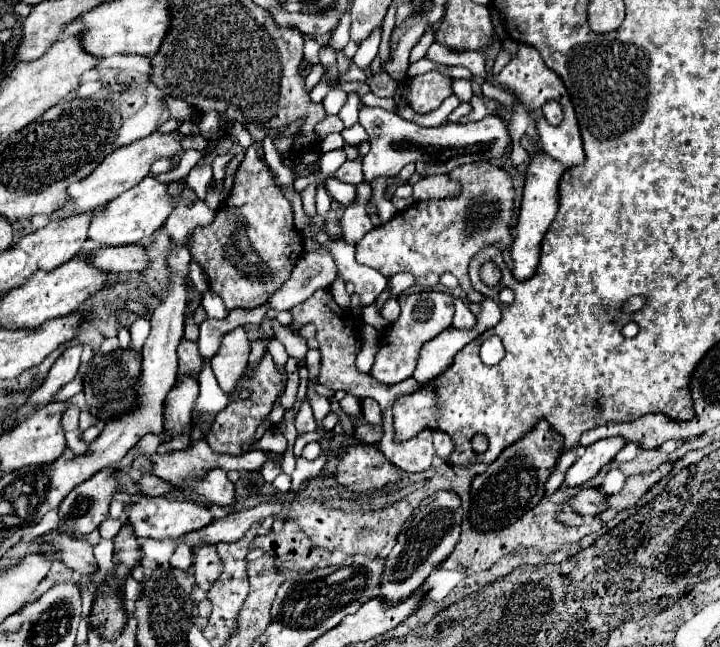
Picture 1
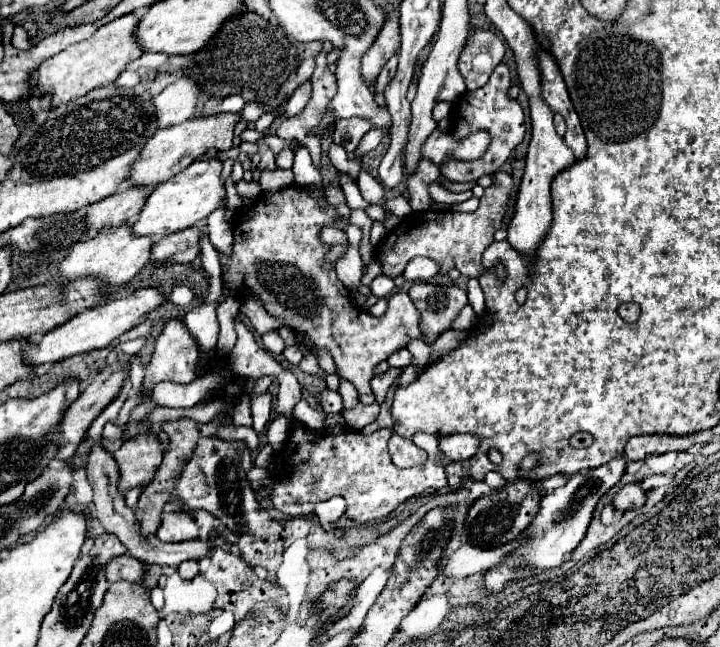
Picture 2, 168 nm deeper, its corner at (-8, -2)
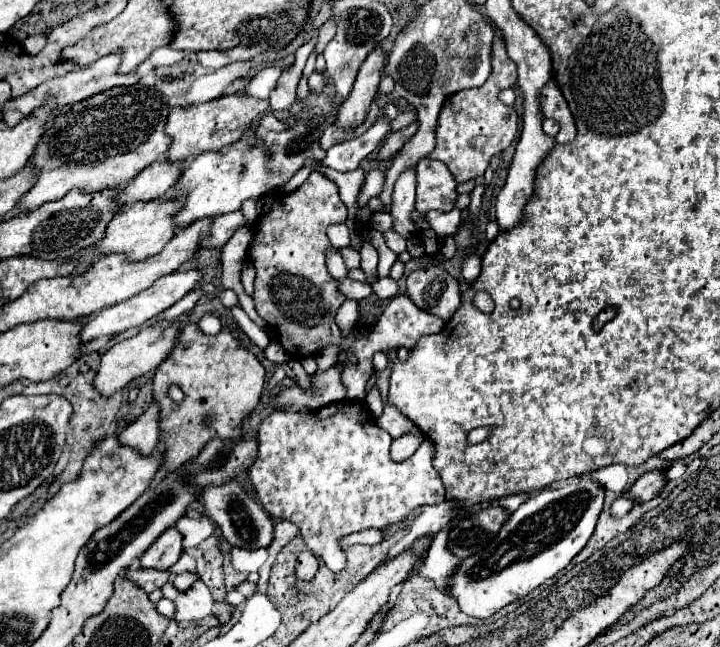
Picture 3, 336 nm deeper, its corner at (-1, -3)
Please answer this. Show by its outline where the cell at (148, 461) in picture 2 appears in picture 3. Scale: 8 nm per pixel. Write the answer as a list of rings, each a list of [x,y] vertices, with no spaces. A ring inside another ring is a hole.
[[[150,405],[142,417],[118,433],[118,441],[142,455],[152,455],[158,443],[158,407]]]

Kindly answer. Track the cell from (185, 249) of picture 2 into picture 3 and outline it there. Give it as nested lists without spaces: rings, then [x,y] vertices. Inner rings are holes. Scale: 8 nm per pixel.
[[[240,211],[214,217],[210,221],[210,231],[200,239],[200,249],[220,249],[220,247],[224,247],[226,241],[234,235],[234,231],[242,225],[246,225],[246,221],[244,221]]]

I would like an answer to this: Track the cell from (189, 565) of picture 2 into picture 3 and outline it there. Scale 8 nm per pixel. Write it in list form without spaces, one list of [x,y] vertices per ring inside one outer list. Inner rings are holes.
[[[180,573],[180,575],[176,575],[174,577],[174,585],[176,585],[176,589],[178,591],[186,591],[188,587],[192,587],[192,583],[196,581],[198,577],[196,577],[196,573]]]

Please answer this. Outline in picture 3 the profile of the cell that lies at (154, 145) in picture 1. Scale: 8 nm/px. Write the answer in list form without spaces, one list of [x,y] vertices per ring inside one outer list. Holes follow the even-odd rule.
[[[224,95],[214,101],[206,101],[196,107],[174,107],[170,109],[168,123],[164,127],[166,135],[172,137],[172,145],[164,157],[168,163],[186,161],[188,157],[196,157],[204,151],[220,151],[226,145],[236,143],[248,123],[268,111],[268,99],[254,99],[244,95]]]

